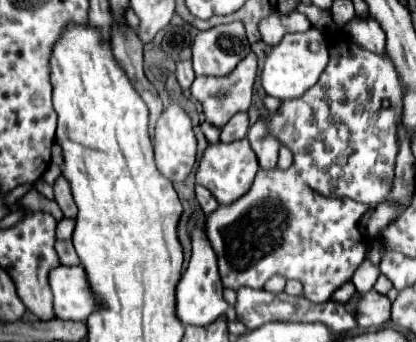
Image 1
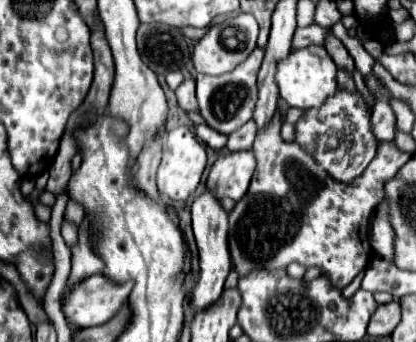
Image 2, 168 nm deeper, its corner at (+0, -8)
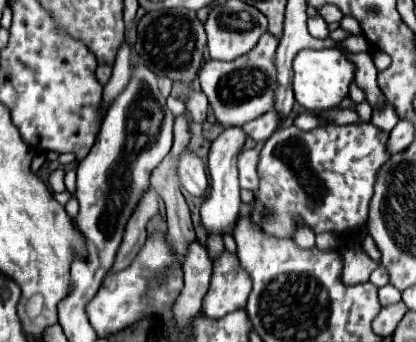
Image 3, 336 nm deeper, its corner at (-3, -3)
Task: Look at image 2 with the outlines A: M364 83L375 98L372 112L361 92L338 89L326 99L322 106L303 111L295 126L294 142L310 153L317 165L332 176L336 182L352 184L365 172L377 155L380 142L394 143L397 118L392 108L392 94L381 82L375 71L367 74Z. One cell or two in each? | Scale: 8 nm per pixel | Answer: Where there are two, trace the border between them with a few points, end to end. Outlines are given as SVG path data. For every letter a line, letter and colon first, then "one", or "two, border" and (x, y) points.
A: two, border (372, 112), (370, 116), (372, 132), (378, 141)

